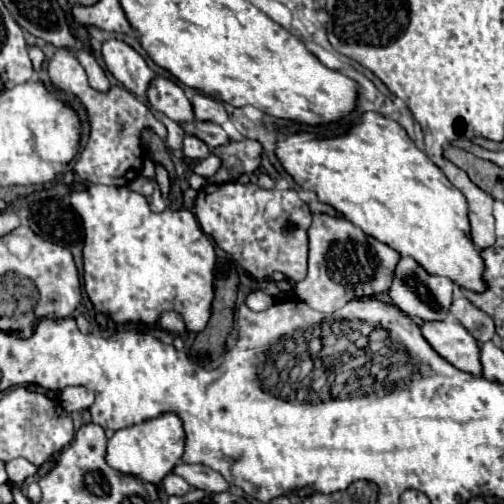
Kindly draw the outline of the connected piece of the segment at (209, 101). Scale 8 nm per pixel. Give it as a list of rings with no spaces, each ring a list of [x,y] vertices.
[[[195,93],[193,99],[193,111],[195,111],[195,119],[199,121],[211,121],[211,123],[225,123],[229,117],[227,117],[227,111],[223,107],[221,101],[209,97],[209,95],[203,95],[203,93]]]

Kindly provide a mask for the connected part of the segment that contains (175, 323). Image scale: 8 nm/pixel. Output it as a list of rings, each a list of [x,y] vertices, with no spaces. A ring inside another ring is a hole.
[[[173,311],[163,313],[161,319],[159,319],[159,325],[161,325],[161,329],[165,329],[167,333],[173,333],[173,335],[183,335],[187,331],[181,315],[173,313]]]

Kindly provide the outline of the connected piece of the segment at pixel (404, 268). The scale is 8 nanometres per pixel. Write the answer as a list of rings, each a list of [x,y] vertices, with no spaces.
[[[403,257],[395,269],[395,279],[393,279],[389,297],[409,317],[419,317],[423,321],[443,321],[447,319],[449,307],[453,301],[453,281],[449,281],[447,277],[429,275],[413,259]]]

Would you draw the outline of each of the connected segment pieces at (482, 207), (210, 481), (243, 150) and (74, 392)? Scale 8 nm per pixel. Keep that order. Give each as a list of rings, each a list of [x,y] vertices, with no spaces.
[[[447,173],[447,179],[467,197],[473,243],[479,249],[491,247],[495,243],[493,197],[483,189],[479,189],[469,177],[459,177],[459,173]]]
[[[179,461],[173,471],[181,475],[191,487],[203,489],[207,493],[233,493],[235,495],[235,489],[221,477],[221,473],[205,465],[189,465],[189,463]]]
[[[243,139],[243,141],[231,141],[229,145],[213,149],[213,153],[223,161],[221,169],[209,179],[211,183],[227,183],[237,181],[243,173],[251,175],[261,165],[261,143]]]
[[[67,387],[61,391],[59,401],[67,413],[73,413],[73,411],[89,409],[95,401],[95,395],[87,387]]]

